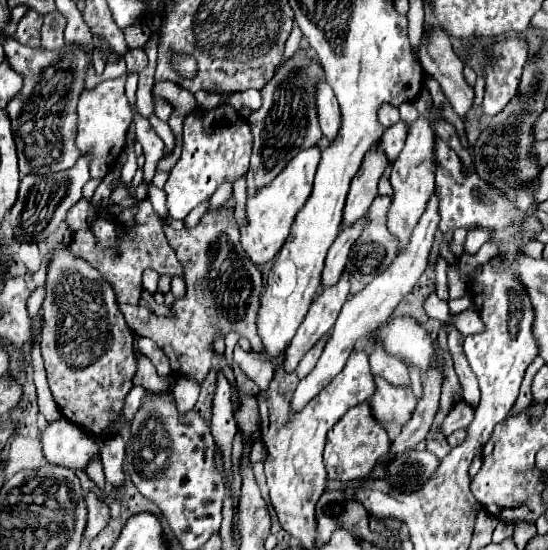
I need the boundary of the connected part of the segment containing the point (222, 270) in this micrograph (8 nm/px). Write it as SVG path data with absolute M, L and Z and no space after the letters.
M228 198L220 208L208 208L202 220L194 228L180 232L172 230L170 222L162 218L168 244L178 254L186 270L186 296L174 302L174 318L162 318L144 306L120 306L126 324L140 336L156 342L156 346L168 356L172 372L204 380L212 368L212 340L214 336L226 336L236 330L240 336L252 338L252 348L260 352L262 342L256 334L258 300L262 294L262 276L258 268L246 260L246 252L240 244L238 224L234 220L236 198Z

